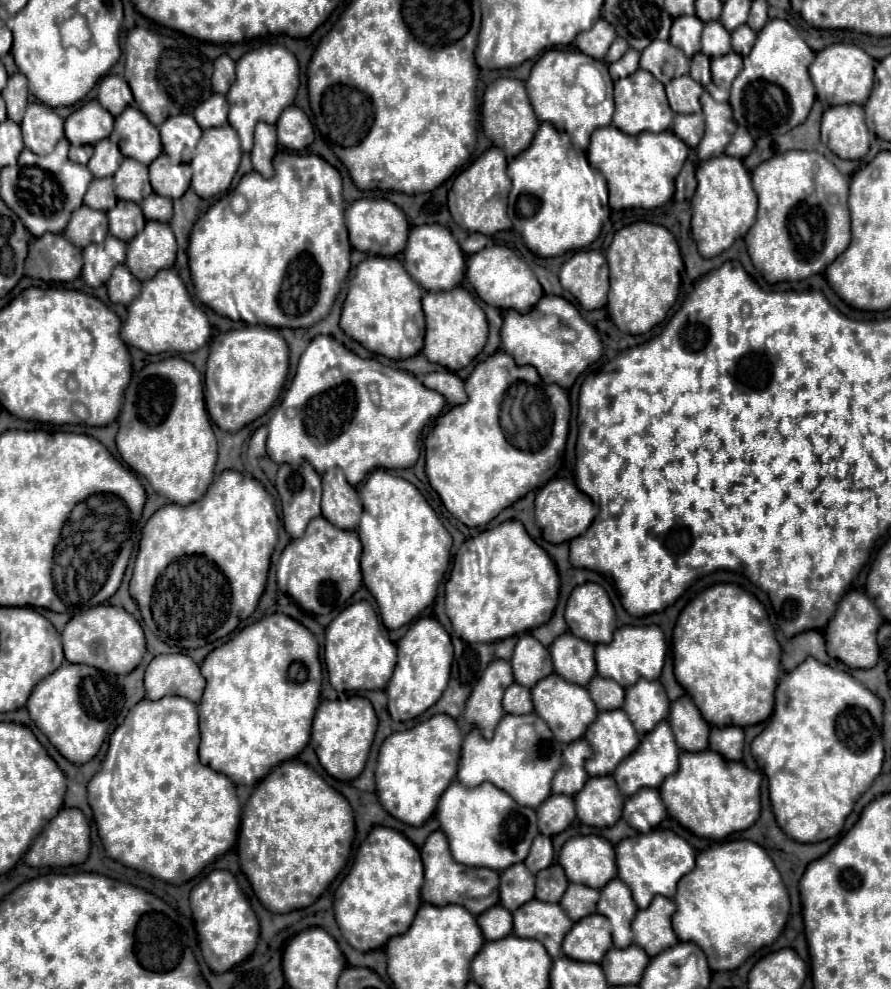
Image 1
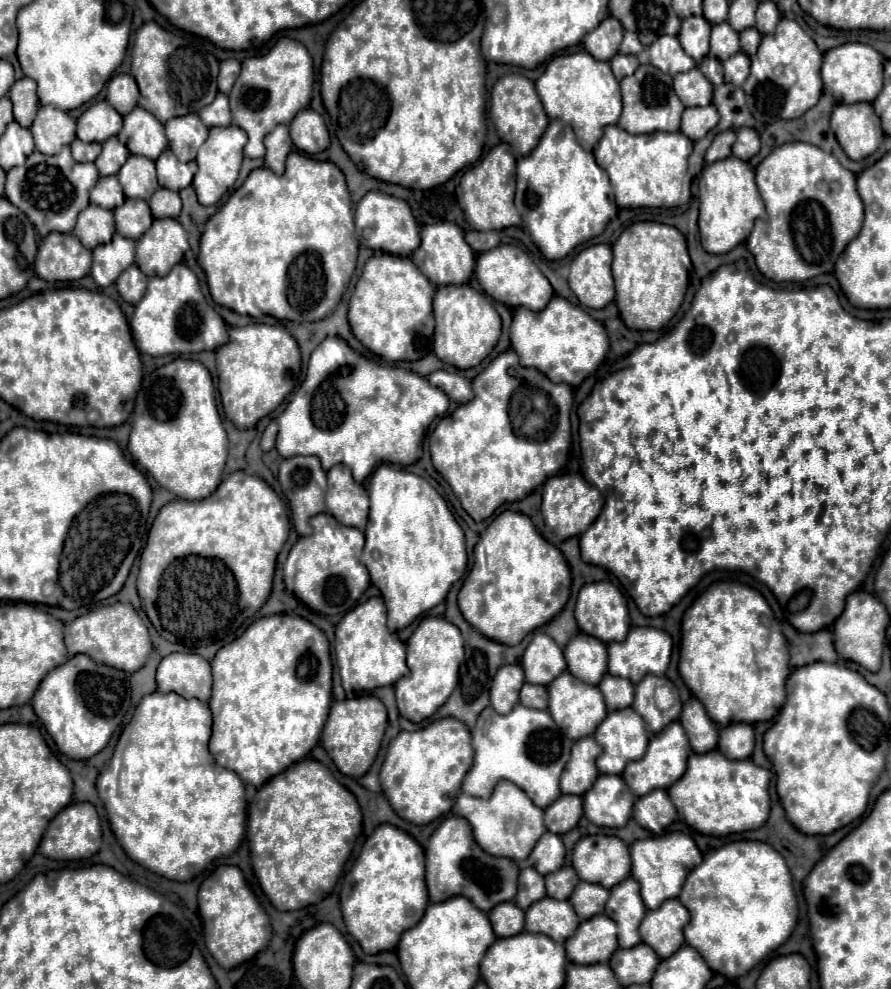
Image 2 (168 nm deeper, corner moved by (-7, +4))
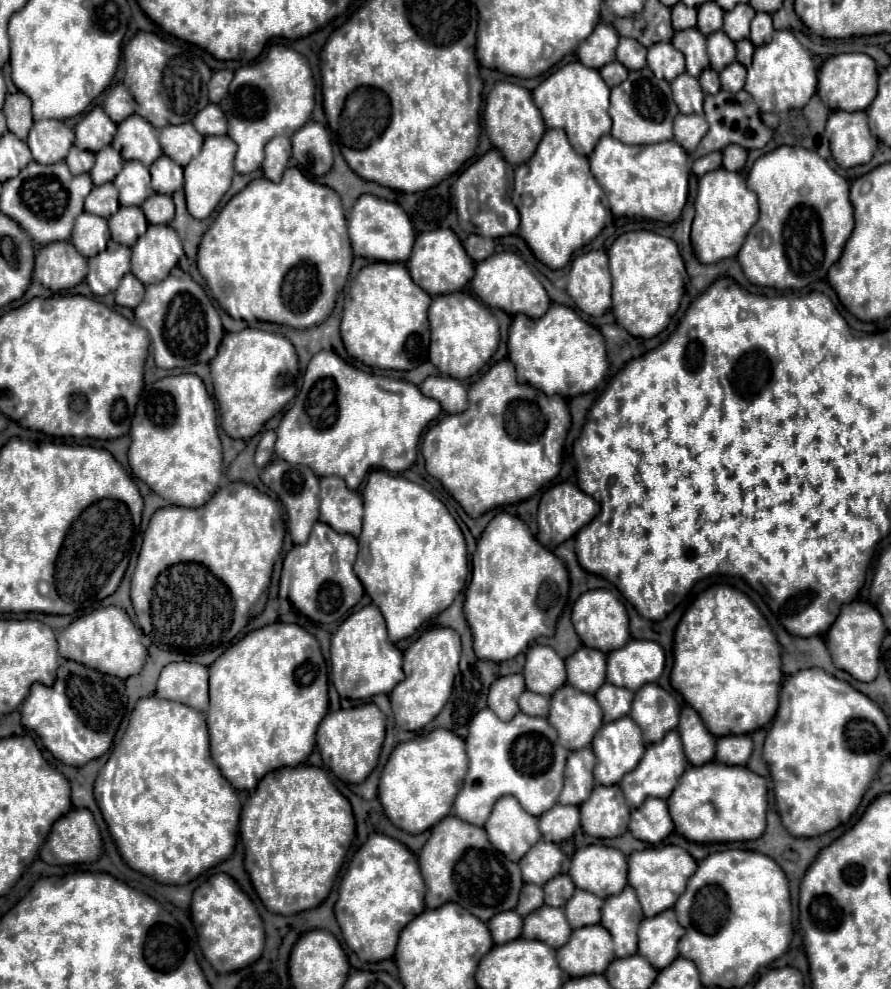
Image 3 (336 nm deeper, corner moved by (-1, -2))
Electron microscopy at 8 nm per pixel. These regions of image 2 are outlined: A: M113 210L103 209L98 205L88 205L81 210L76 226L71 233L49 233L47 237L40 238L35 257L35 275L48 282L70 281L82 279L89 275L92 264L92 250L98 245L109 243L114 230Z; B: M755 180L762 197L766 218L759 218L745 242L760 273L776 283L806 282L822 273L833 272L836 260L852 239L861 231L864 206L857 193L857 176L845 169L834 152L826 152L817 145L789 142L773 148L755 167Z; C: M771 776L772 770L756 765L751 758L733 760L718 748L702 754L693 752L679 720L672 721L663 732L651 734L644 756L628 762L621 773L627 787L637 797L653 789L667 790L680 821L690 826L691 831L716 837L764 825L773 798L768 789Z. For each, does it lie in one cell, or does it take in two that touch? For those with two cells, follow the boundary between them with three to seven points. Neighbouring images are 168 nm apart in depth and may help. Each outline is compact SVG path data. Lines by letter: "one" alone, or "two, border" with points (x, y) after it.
A: two, border (73, 232), (80, 243), (85, 248), (91, 250)
B: one
C: two, border (692, 751), (686, 759), (686, 767), (683, 774), (667, 790)

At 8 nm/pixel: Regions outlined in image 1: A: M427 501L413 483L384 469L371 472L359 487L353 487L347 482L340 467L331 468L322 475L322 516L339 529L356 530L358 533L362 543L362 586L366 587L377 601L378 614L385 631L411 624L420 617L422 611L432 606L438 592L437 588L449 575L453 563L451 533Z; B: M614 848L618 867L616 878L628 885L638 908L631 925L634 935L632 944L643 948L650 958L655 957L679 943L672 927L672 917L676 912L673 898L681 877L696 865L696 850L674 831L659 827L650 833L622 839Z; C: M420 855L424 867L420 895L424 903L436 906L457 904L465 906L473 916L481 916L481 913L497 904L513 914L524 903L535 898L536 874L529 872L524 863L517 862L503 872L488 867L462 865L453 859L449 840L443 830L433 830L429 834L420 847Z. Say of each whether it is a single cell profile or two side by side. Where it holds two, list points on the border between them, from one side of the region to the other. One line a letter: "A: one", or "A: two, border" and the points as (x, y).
A: two, border (357, 487), (362, 507), (357, 530)
B: two, border (672, 899), (657, 895), (645, 908), (638, 910)
C: two, border (500, 872), (499, 888), (500, 903)

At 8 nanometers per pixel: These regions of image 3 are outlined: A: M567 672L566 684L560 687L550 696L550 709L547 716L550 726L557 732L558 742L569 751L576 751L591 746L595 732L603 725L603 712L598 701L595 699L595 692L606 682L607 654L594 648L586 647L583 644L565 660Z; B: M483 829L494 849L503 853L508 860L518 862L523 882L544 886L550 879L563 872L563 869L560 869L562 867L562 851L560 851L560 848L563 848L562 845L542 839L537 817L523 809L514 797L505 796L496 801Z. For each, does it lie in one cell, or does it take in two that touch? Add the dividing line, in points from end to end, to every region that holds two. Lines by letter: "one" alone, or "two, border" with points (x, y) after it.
A: two, border (566, 684), (568, 683), (575, 689), (594, 695)
B: two, border (541, 839), (528, 850), (518, 862)

